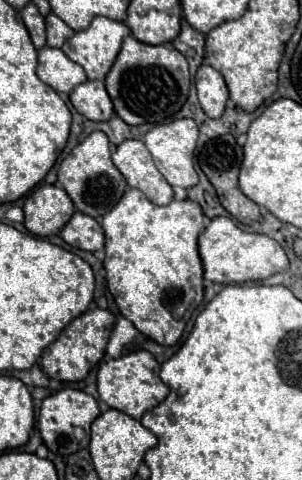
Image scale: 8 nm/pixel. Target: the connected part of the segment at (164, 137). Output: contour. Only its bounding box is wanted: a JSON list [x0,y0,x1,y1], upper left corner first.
[144,118,198,188]

